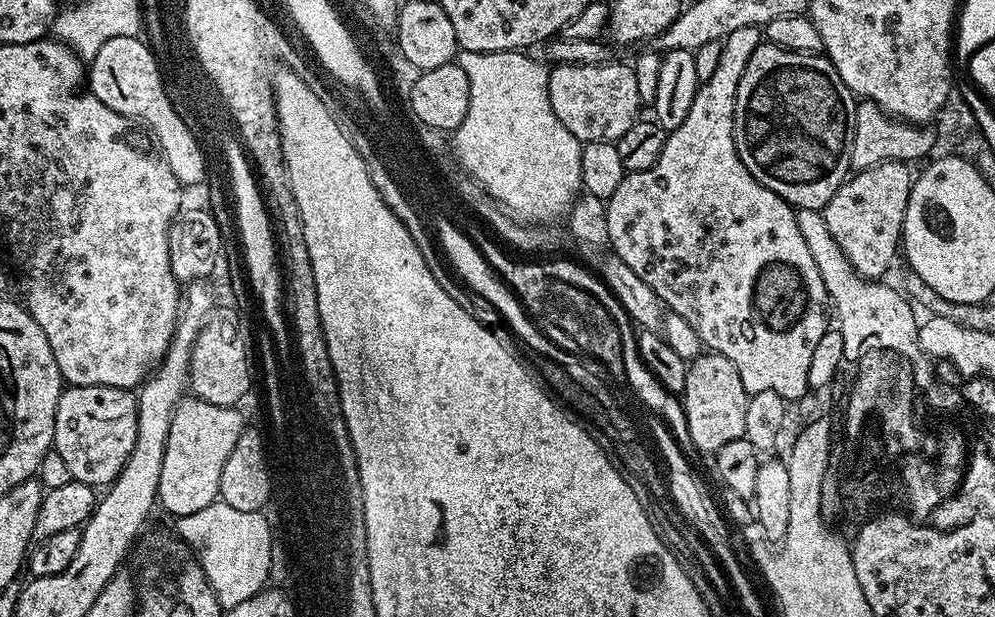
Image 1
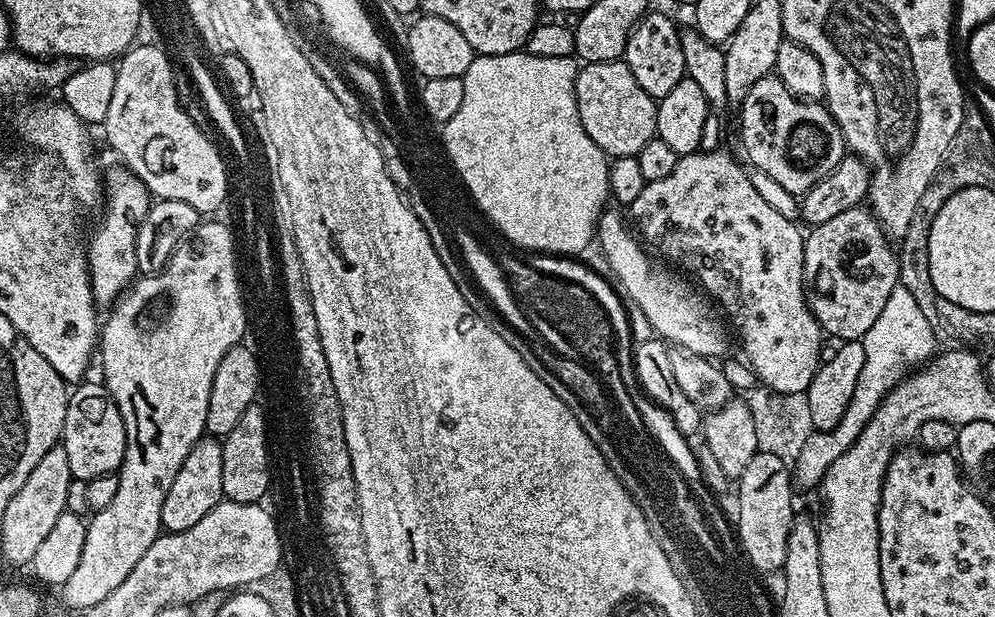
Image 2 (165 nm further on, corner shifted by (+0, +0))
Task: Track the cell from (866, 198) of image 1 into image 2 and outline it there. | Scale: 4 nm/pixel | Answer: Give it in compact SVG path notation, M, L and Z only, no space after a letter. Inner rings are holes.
M861 206L845 210L843 214L837 214L835 218L830 218L830 222L822 222L815 225L805 235L804 238L804 296L808 300L808 309L814 314L814 318L819 322L821 329L825 333L828 332L832 336L837 336L837 341L858 340L863 341L865 334L870 330L870 326L874 326L874 322L878 322L878 314L882 314L882 306L886 306L886 298L890 298L890 290L894 290L898 286L900 278L900 261L897 253L890 245L889 237L885 236L884 231L880 229L880 223L872 215L867 207Z

